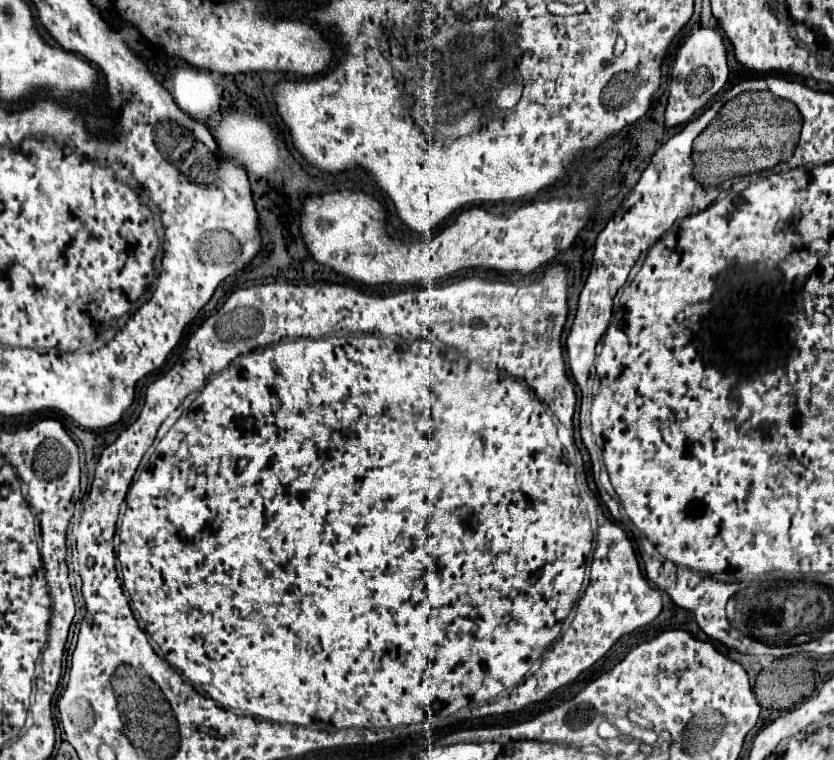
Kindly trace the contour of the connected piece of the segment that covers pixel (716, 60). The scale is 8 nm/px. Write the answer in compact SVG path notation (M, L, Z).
M707 27L693 31L681 45L673 65L669 101L665 109L665 129L689 123L695 117L695 113L699 113L713 99L713 95L717 95L725 87L727 77L729 77L729 67L727 67L727 49L723 47L723 37Z

